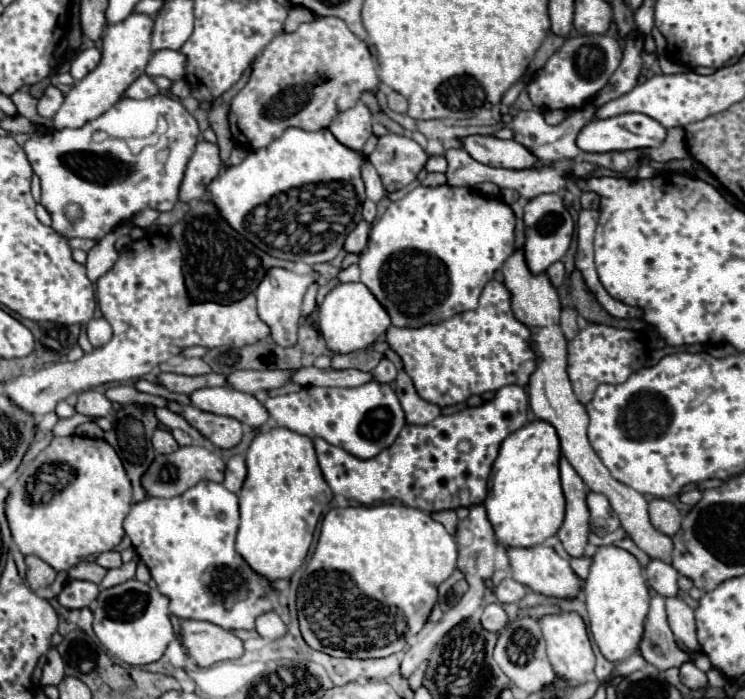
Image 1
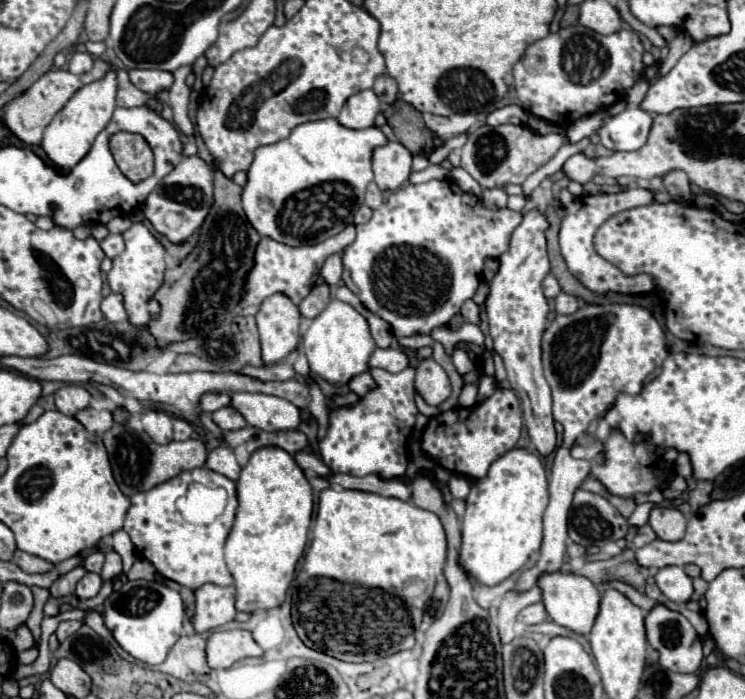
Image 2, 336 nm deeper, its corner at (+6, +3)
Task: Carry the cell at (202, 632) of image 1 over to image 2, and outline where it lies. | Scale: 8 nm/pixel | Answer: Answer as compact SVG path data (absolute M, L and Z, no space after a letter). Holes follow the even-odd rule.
M248 630L212 632L206 656L210 668L230 668L234 662L248 656L262 656L264 650L256 644Z

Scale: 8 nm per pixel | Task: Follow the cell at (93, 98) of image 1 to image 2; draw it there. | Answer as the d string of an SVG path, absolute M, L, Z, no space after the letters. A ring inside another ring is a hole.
M108 72L102 80L94 84L86 84L82 90L78 90L66 108L54 118L50 128L44 132L42 148L50 160L50 164L58 170L70 170L76 166L92 148L94 138L108 126L112 112L116 108L116 80L114 72Z

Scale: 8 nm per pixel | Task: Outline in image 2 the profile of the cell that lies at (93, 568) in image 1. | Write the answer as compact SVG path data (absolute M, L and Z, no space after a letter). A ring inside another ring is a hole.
M82 566L74 568L74 572L68 572L66 576L60 576L58 580L54 580L54 584L50 586L50 594L54 598L62 598L62 596L70 596L74 594L74 588L76 588L76 582L86 574L86 570Z

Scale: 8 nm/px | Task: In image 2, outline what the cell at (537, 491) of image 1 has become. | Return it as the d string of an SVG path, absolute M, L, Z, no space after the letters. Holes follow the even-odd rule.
M510 450L506 456L498 458L484 480L472 486L466 498L466 514L462 518L462 546L460 546L460 566L462 570L476 578L478 584L496 586L514 572L518 572L528 558L538 552L542 544L542 514L548 504L546 492L546 470L542 460L528 450Z

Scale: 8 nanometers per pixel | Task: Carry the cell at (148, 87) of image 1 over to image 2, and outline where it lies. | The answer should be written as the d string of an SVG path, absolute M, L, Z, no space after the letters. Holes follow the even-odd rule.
M130 70L130 80L144 92L158 94L172 86L174 76L172 72L162 72L162 70Z

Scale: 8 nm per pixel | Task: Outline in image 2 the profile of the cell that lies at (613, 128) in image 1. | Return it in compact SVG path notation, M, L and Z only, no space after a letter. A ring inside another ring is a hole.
M626 108L612 116L600 130L600 142L608 150L638 150L646 144L650 132L652 114L642 108Z

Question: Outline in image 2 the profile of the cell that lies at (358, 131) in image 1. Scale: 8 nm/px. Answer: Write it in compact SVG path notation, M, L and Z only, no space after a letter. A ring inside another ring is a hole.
M362 90L354 94L342 108L338 122L346 128L370 128L380 112L380 100L372 90Z

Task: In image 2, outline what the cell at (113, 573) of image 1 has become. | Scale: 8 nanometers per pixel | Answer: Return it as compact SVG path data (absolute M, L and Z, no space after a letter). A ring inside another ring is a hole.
M112 550L112 552L106 554L104 568L102 568L100 576L102 576L102 580L110 580L112 576L116 576L116 574L120 574L120 572L122 572L122 560L120 560L120 554Z

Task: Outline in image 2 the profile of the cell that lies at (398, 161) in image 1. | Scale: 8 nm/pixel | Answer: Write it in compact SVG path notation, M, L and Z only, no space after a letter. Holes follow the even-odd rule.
M388 142L382 148L376 148L372 156L374 182L382 192L394 192L400 188L408 176L412 166L412 154L402 148L398 142Z

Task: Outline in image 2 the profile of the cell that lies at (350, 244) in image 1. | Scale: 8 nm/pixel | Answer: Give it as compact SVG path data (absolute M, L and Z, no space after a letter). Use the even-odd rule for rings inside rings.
M340 254L330 256L330 258L324 262L320 274L322 274L322 278L324 278L324 282L326 282L328 286L338 286L338 284L340 284L340 276L342 276L342 256L340 256Z

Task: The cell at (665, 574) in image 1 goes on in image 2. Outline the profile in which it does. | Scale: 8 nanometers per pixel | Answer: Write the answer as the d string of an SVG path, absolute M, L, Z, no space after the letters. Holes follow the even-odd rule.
M666 566L662 570L658 570L656 574L656 584L662 590L662 594L676 602L688 602L694 594L694 586L692 586L692 578L680 568L680 566Z

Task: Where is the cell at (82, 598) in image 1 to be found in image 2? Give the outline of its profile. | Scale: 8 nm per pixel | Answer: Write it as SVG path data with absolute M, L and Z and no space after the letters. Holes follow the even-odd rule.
M86 574L76 586L76 596L82 598L82 600L92 598L92 596L96 596L100 592L100 588L102 588L100 574Z

